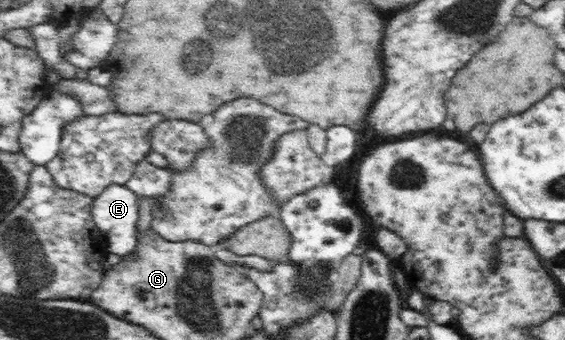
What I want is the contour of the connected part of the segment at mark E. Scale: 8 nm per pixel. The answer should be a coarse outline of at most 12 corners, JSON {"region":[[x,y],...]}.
{"region":[[107,186],[92,215],[107,253],[136,251],[138,195]]}

